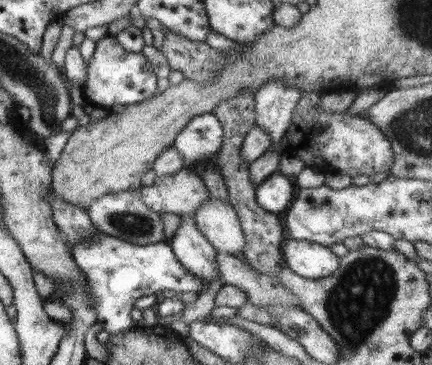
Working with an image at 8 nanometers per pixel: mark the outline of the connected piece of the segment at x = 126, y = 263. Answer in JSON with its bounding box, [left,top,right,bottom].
[71,231,208,334]

